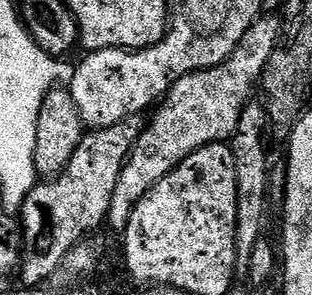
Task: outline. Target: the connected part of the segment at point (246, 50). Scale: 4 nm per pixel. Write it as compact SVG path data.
M278 16L257 18L248 28L248 32L244 32L244 40L240 40L228 60L218 66L184 76L157 103L156 109L149 115L142 135L130 151L126 166L120 172L120 180L116 180L108 226L118 232L125 231L140 200L153 186L160 184L160 180L164 180L168 172L172 172L185 158L192 156L192 152L214 142L229 143L233 138L240 124L240 116L251 101L250 93L261 83L268 60L272 60L272 52L282 38L283 19L274 17Z

